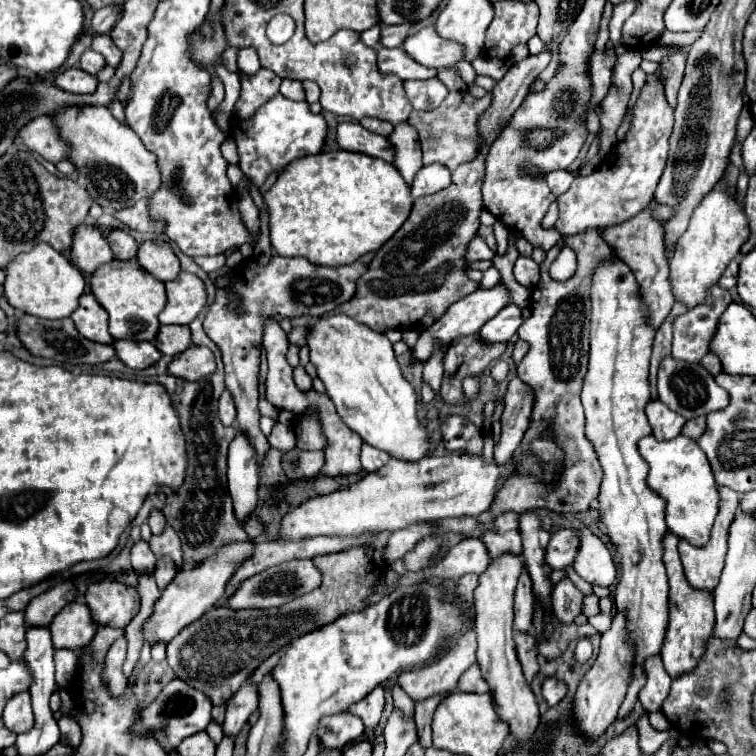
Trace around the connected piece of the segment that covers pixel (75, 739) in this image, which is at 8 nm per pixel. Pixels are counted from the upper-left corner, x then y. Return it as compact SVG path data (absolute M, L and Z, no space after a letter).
M62 716L58 720L58 728L70 746L80 744L80 724L76 724L74 716Z

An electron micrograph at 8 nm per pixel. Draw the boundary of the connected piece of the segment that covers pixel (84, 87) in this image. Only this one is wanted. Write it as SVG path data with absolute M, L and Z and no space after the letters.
M68 68L66 72L56 74L54 84L72 94L92 94L96 90L98 80L80 68Z

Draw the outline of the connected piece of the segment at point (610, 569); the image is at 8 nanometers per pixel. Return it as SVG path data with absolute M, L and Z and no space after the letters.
M580 530L578 536L580 536L580 550L572 564L576 574L582 576L592 586L610 588L618 578L618 570L614 566L610 550L590 530Z

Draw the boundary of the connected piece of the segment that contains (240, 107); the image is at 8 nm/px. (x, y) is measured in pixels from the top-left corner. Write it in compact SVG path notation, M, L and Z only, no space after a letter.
M262 68L258 74L250 78L240 74L240 80L242 80L242 92L236 102L234 114L242 120L246 120L248 116L254 116L256 108L264 106L264 102L276 96L282 82L272 70L266 70L266 68Z

